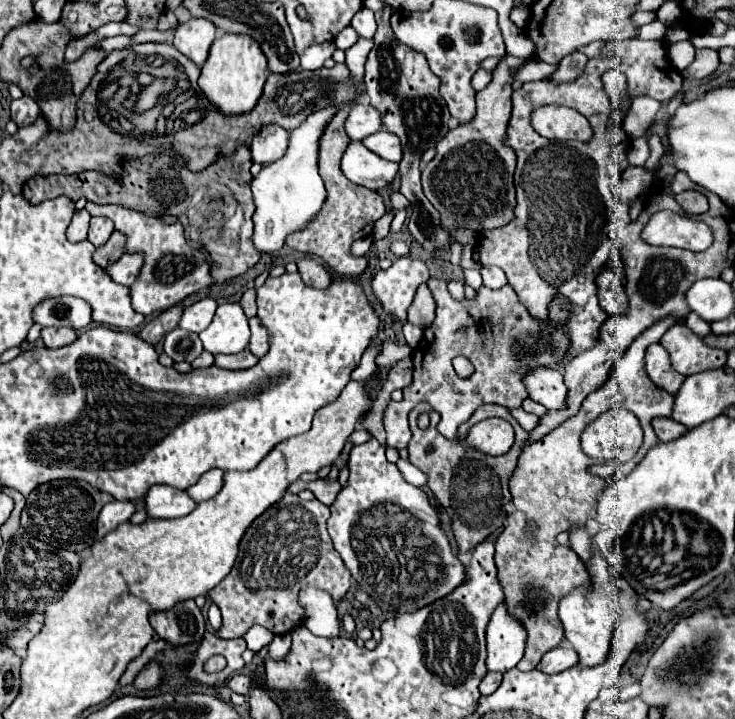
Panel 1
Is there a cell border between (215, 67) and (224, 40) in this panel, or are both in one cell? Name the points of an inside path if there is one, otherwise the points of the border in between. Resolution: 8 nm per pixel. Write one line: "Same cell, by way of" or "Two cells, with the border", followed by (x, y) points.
Same cell, by way of (224, 55)

